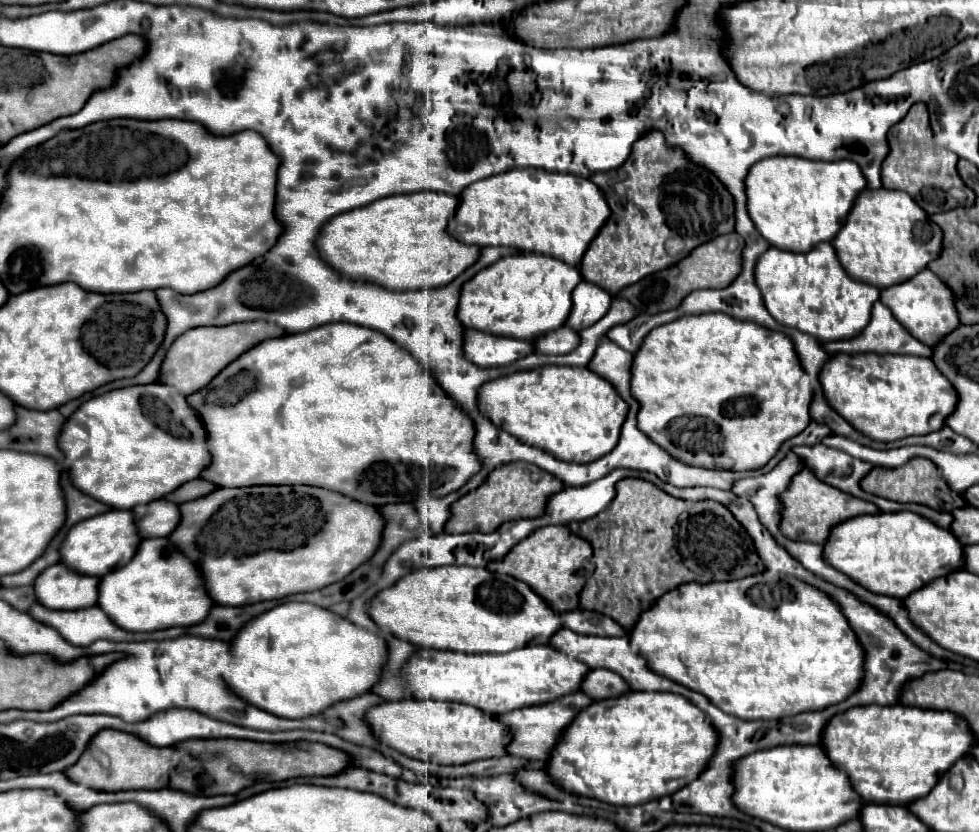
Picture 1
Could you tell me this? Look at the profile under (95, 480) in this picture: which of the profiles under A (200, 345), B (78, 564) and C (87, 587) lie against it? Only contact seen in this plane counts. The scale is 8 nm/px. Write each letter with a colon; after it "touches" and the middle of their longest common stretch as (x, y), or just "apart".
A: touches (173, 386)
B: touches (120, 509)
C: apart

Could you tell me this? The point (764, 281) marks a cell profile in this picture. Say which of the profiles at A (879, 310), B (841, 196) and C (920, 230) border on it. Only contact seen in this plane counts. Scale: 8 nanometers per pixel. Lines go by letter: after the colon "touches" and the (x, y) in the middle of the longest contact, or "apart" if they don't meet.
A: touches (859, 331)
B: touches (798, 252)
C: touches (847, 273)

